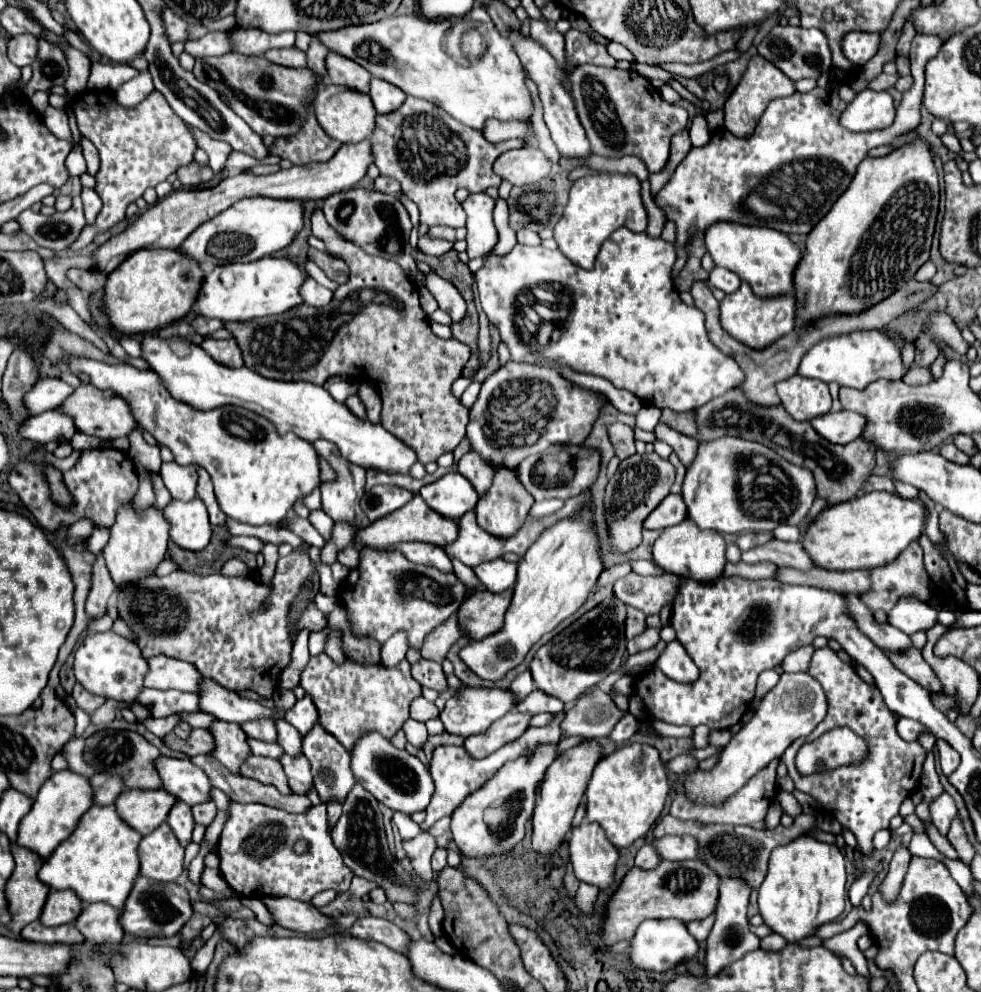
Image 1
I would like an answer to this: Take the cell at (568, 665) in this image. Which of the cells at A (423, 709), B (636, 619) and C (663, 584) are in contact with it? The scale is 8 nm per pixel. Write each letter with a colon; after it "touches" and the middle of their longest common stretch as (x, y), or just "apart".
A: apart
B: touches (626, 623)
C: touches (620, 599)

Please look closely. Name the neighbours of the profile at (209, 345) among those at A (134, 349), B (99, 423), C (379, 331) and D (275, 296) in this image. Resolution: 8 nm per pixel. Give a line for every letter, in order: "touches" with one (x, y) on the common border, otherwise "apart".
A: apart
B: apart
C: touches (239, 349)
D: apart

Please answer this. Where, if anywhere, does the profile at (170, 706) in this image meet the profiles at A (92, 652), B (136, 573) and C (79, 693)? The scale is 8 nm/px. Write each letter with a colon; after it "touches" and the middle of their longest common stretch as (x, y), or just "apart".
A: touches (139, 694)
B: apart
C: apart

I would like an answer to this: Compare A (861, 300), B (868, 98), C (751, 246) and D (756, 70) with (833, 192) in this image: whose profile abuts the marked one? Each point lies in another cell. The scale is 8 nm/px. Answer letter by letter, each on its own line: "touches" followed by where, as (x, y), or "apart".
A: touches (839, 196)
B: touches (863, 132)
C: touches (748, 226)
D: touches (758, 119)

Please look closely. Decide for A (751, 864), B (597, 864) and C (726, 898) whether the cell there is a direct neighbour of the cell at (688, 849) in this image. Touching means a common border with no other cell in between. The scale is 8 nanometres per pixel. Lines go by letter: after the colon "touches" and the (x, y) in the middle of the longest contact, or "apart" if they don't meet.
A: touches (682, 835)
B: apart
C: apart

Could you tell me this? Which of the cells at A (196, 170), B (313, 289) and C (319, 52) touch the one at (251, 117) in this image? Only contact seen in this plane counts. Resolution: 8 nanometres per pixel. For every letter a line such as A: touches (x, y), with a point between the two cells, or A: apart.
A: apart
B: apart
C: touches (315, 73)

